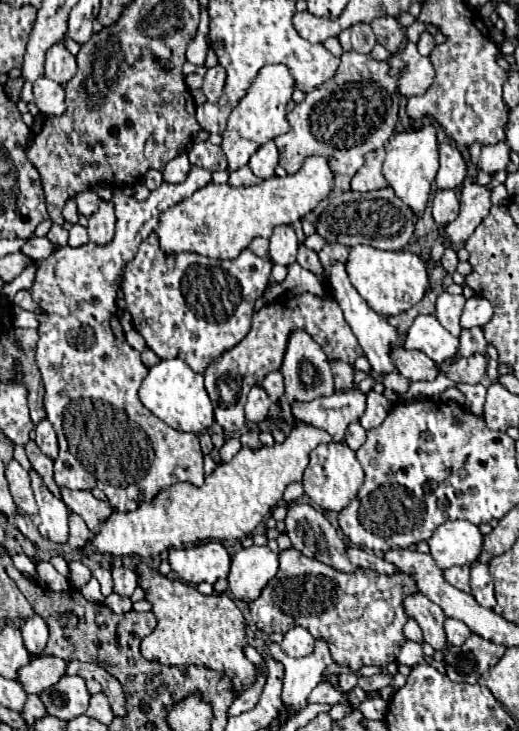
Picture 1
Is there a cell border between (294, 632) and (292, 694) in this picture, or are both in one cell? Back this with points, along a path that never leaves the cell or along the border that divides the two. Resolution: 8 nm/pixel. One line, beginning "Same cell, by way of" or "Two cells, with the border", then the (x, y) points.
Two cells, with the border (280, 644), (283, 651), (289, 657), (300, 659), (313, 653), (316, 638)

